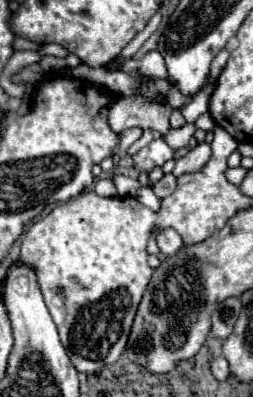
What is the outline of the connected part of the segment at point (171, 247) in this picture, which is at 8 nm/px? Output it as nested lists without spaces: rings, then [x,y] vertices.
[[[165,228],[165,230],[161,230],[157,234],[157,246],[159,246],[159,250],[163,254],[173,256],[173,252],[177,252],[177,248],[183,246],[183,240],[181,240],[181,236],[173,228]]]

